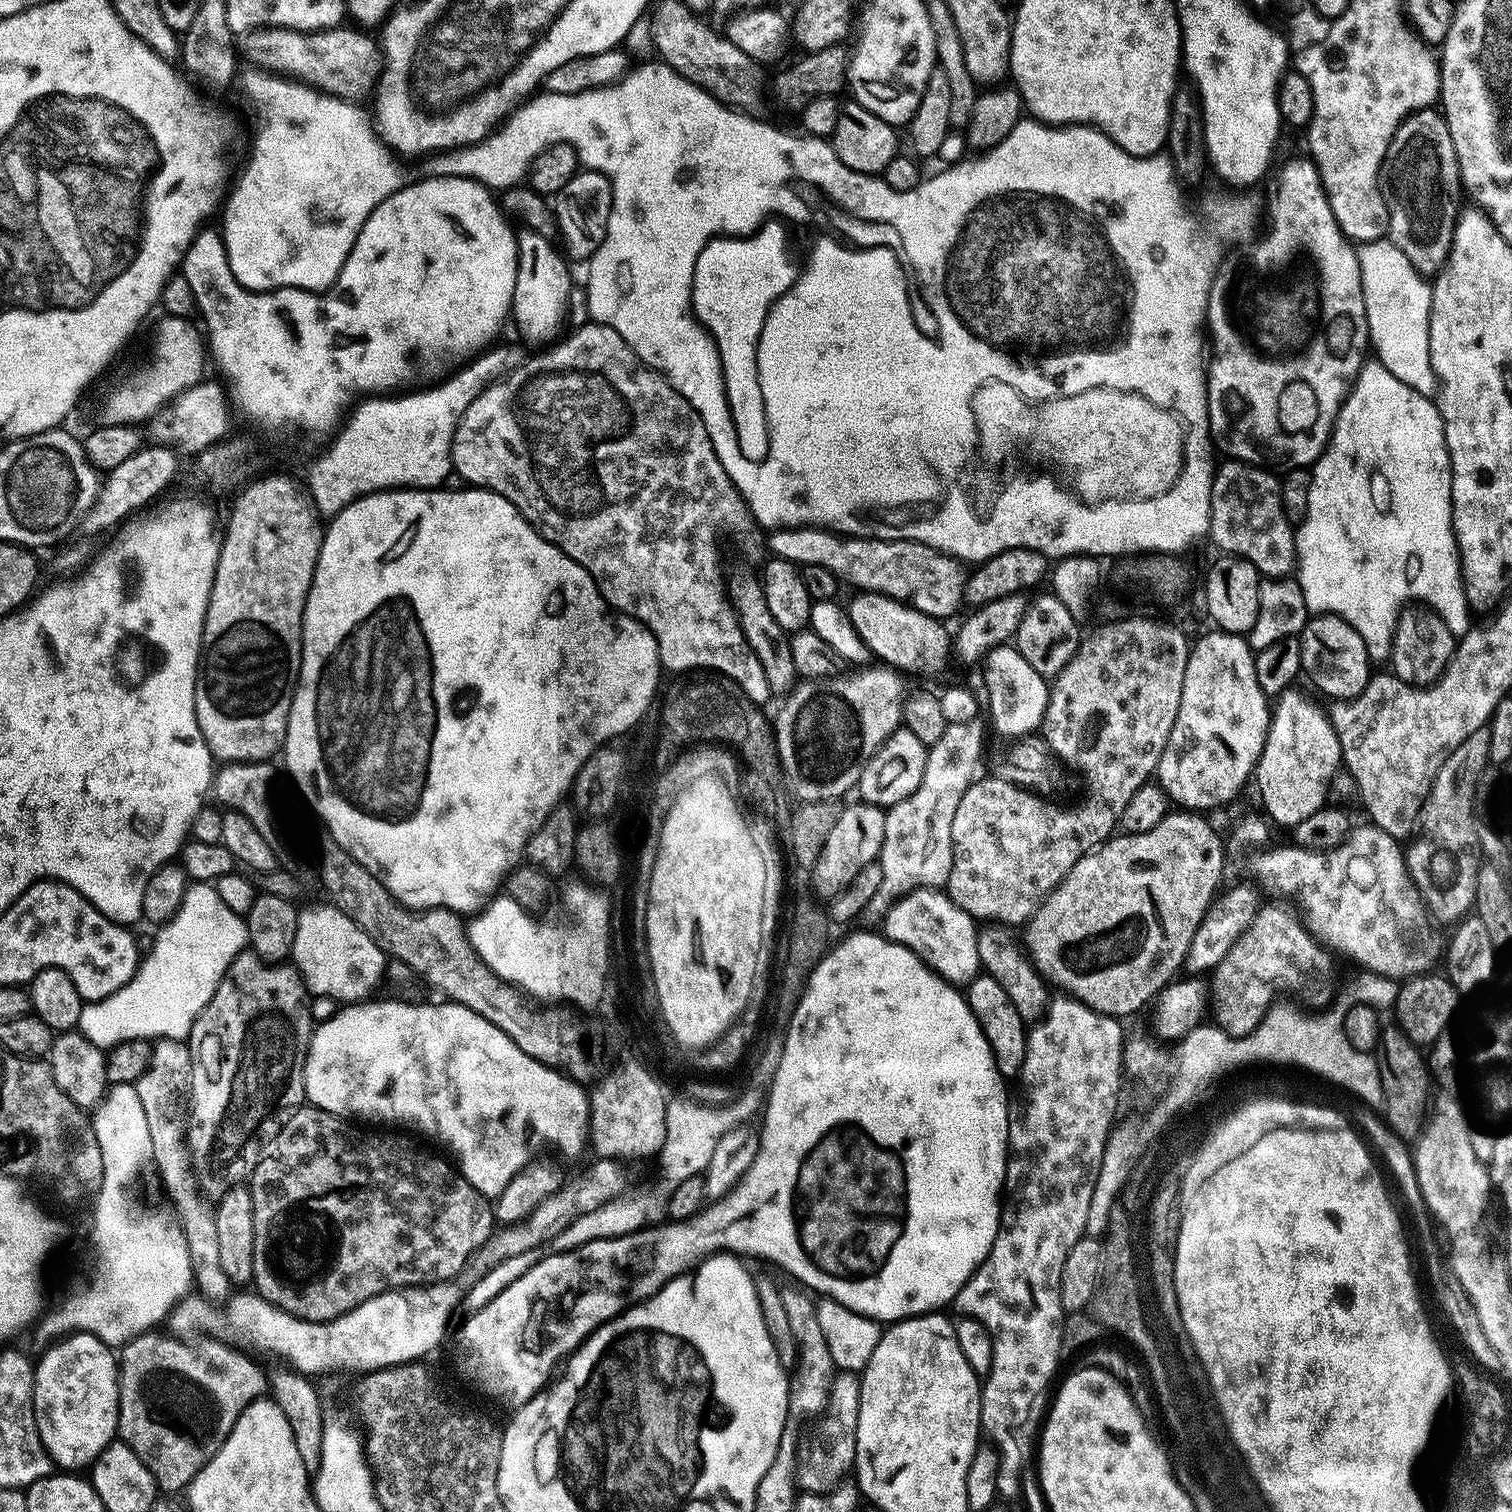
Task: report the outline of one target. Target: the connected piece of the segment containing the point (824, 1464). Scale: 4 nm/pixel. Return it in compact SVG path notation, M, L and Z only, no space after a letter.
M840 1372L832 1383L828 1406L818 1422L820 1423L818 1438L805 1443L797 1460L796 1479L801 1491L818 1494L831 1492L845 1477L842 1475L853 1469L856 1460L857 1418L861 1396L860 1379L857 1373Z

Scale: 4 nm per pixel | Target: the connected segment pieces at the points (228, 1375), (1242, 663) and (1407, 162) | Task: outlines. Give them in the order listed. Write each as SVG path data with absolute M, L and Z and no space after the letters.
M149 1330L135 1336L119 1349L118 1375L120 1405L116 1430L119 1439L129 1444L138 1458L142 1458L161 1493L183 1493L206 1462L218 1454L246 1406L261 1399L266 1392L265 1371L260 1370L246 1353L208 1336L179 1340L176 1336L163 1336L160 1330Z
M1211 630L1200 641L1191 645L1186 662L1186 679L1182 681L1182 702L1178 702L1178 718L1174 718L1174 730L1170 730L1170 738L1166 738L1166 750L1162 750L1162 758L1158 762L1154 773L1155 779L1164 787L1164 793L1168 795L1173 805L1184 810L1204 810L1200 808L1220 808L1228 804L1244 788L1244 783L1253 779L1256 771L1256 763L1260 761L1260 755L1266 742L1268 722L1270 719L1270 700L1264 695L1262 686L1258 686L1258 674L1254 674L1254 662L1256 657L1247 639L1235 632L1222 632Z
M1435 107L1411 112L1400 123L1382 158L1380 189L1388 211L1387 239L1406 254L1422 277L1435 277L1448 261L1452 231L1462 208L1462 181L1454 142L1447 120Z

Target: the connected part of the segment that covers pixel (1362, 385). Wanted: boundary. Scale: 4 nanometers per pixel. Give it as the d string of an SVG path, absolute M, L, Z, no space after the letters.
M1376 358L1369 359L1361 364L1360 373L1356 375L1356 379L1352 381L1347 396L1344 397L1344 403L1340 405L1340 413L1336 415L1336 421L1332 424L1332 435L1328 437L1328 444L1324 447L1324 452L1316 459L1316 463L1311 465L1312 481L1310 482L1310 498L1308 499L1308 513L1304 521L1295 529L1296 533L1296 567L1298 569L1298 583L1302 594L1306 598L1306 606L1309 613L1323 614L1326 616L1337 616L1346 622L1350 622L1350 626L1354 626L1354 630L1358 630L1358 634L1362 634L1362 638L1368 647L1368 659L1373 662L1379 660L1387 661L1392 652L1392 634L1396 629L1396 618L1400 615L1401 608L1405 607L1409 602L1419 602L1421 605L1427 606L1440 613L1441 618L1446 622L1446 626L1452 632L1452 635L1459 638L1468 632L1468 629L1473 627L1473 613L1468 607L1468 596L1464 592L1464 574L1460 571L1460 551L1456 545L1456 535L1452 529L1452 463L1450 462L1450 454L1446 446L1446 438L1444 437L1444 423L1440 417L1440 409L1429 397L1415 392L1409 385L1394 376Z

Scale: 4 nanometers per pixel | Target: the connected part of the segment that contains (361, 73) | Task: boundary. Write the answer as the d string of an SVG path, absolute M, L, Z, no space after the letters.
M341 26L328 29L325 32L290 32L284 29L273 29L263 33L264 36L264 58L274 64L273 67L280 69L283 73L297 78L313 88L319 88L322 92L329 92L332 96L340 96L343 100L359 101L359 96L364 96L373 91L376 85L380 69L382 67L381 47L371 40L359 27L348 28Z

